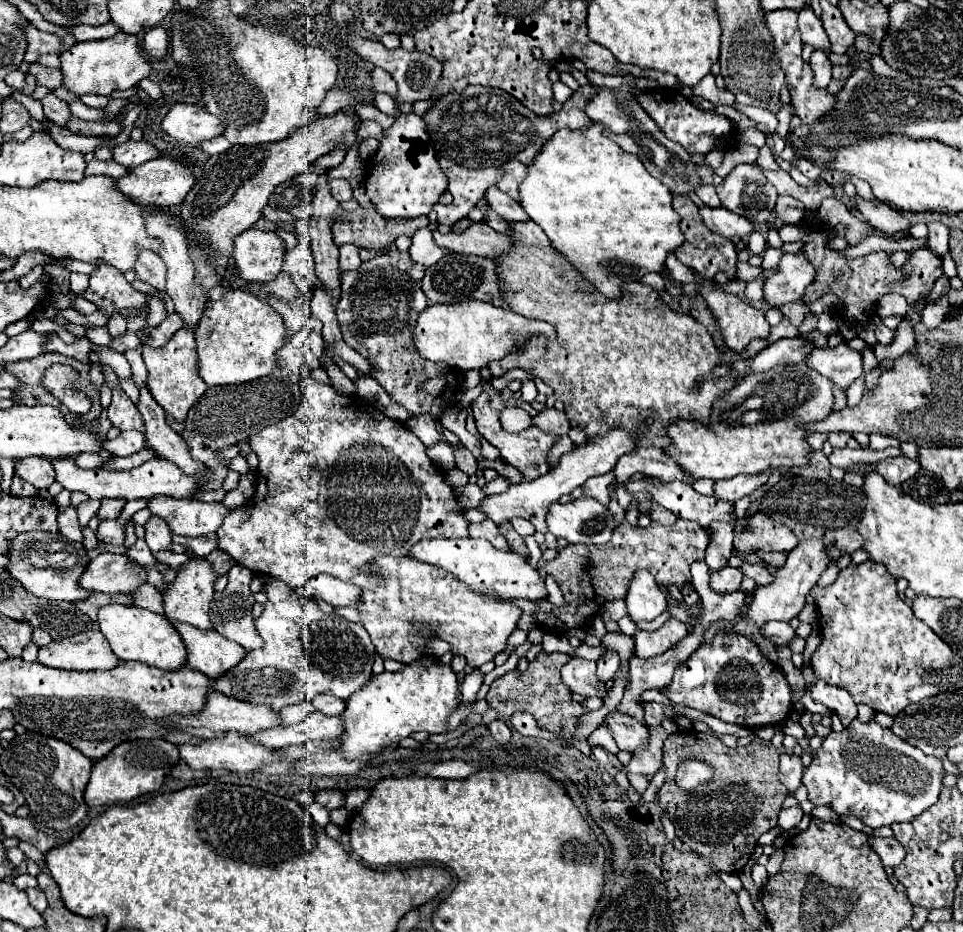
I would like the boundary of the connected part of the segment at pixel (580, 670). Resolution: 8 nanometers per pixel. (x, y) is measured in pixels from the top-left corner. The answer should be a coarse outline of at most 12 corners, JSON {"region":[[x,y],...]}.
{"region":[[572,657],[562,681],[572,693],[606,697],[596,661]]}

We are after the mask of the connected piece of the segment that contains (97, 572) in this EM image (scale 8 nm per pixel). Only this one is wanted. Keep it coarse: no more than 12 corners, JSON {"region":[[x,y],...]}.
{"region":[[128,555],[92,559],[80,585],[102,593],[132,593],[148,569]]}

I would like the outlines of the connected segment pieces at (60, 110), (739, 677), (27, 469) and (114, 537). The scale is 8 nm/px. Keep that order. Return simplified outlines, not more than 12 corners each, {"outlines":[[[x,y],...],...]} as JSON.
{"outlines":[[[54,93],[42,99],[44,115],[64,127],[72,117],[70,105]],[[716,633],[662,693],[752,731],[790,685],[744,635]],[[42,457],[14,459],[16,475],[38,491],[54,483],[52,463]],[[102,521],[98,539],[102,543],[124,545],[124,525]]]}

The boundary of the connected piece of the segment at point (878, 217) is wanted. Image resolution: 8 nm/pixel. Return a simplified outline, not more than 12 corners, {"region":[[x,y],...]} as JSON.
{"region":[[856,197],[862,217],[896,241],[910,235],[910,221],[882,201]]}

